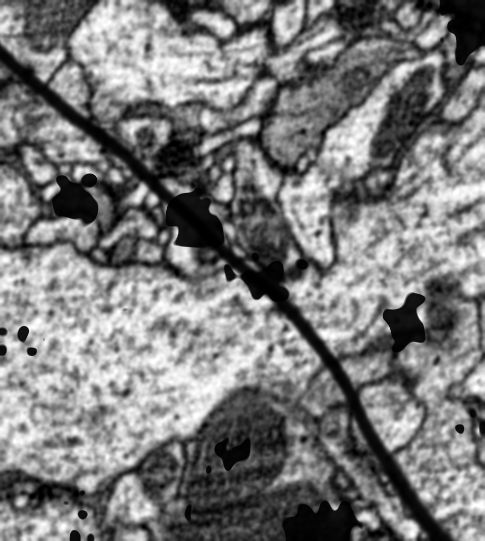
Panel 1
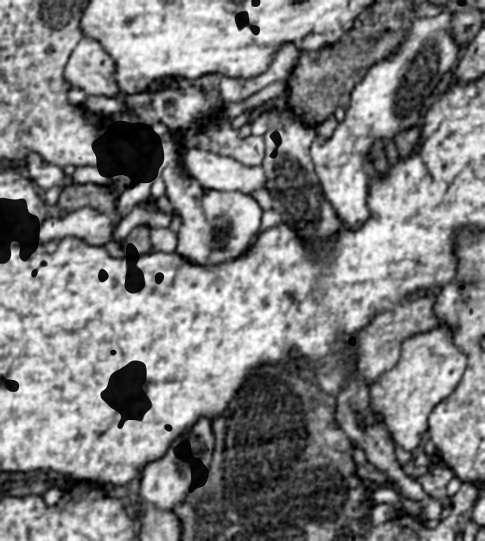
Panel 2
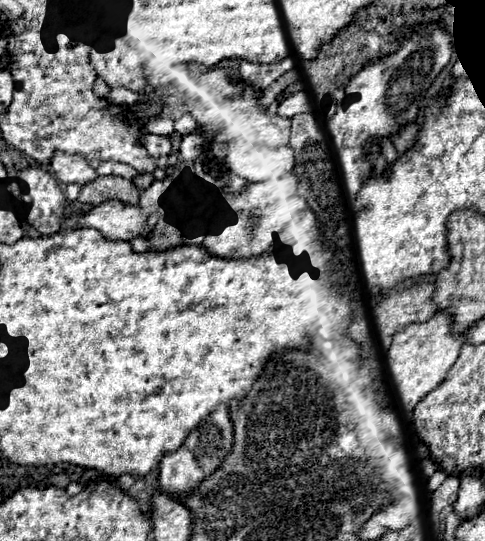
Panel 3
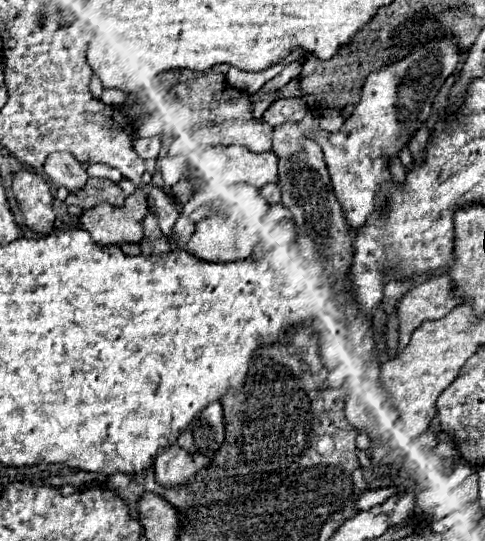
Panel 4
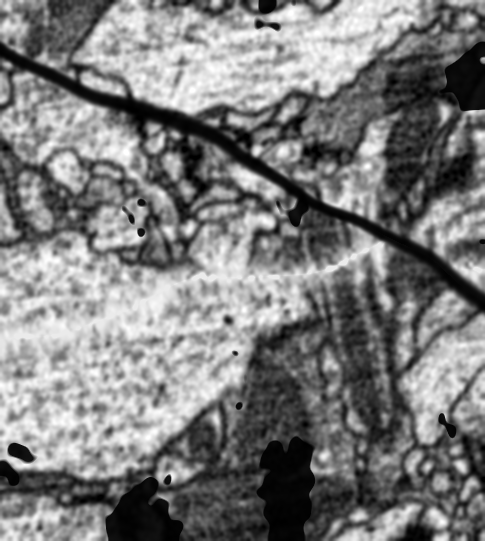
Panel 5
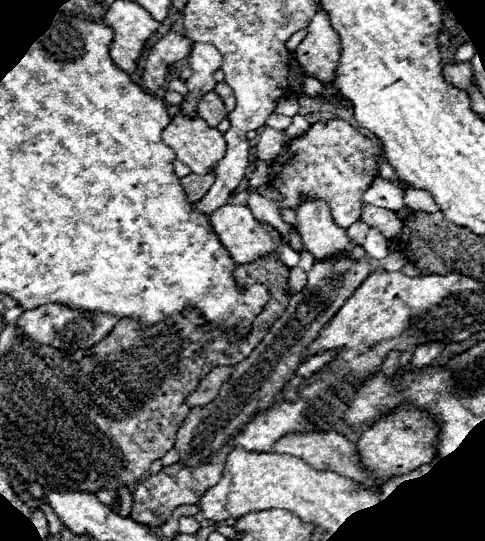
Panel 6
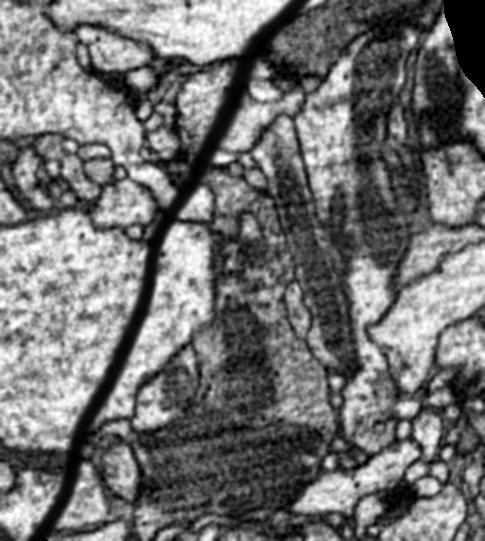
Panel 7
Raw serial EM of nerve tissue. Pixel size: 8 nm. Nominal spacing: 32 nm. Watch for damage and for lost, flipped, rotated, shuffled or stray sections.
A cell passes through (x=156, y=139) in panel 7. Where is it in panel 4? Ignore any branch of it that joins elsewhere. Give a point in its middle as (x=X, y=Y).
(x=171, y=167)

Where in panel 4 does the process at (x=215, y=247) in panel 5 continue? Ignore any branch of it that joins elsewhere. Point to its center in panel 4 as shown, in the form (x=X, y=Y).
(x=231, y=234)

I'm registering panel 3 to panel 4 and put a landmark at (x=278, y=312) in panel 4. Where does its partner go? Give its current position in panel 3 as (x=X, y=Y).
(x=292, y=308)

